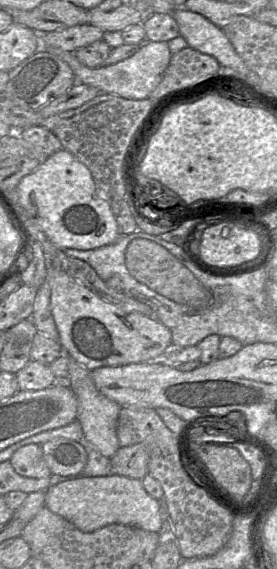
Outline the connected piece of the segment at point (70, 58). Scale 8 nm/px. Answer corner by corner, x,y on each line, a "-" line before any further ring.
143,41
141,48
127,59
110,66
89,68
77,59
74,52
59,48
46,49
45,52
67,63
76,76
76,83
91,85
100,89
101,93
114,94
132,100
146,99
151,95
160,83
172,56
167,42

